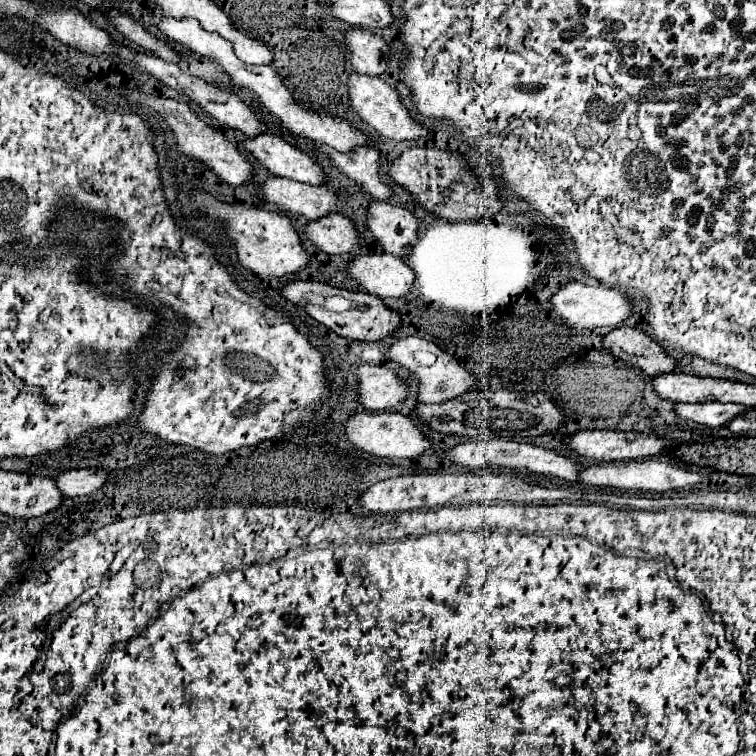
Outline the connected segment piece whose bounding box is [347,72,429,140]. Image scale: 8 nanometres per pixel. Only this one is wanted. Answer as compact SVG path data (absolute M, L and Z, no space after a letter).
M351 74L347 80L349 86L349 102L351 108L361 116L361 120L371 126L379 136L383 138L391 138L391 140L413 140L419 136L429 134L429 130L421 124L417 124L409 112L405 110L405 106L399 102L397 90L391 88L389 84L385 84L379 76L367 76L367 74Z

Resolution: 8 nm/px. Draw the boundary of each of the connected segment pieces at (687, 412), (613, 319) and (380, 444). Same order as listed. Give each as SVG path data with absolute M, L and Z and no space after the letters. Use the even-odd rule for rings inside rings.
M705 402L705 404L675 404L673 412L679 418L705 424L709 428L719 428L727 424L727 420L739 416L745 408L739 408L739 404L721 404L721 402Z
M569 282L561 286L551 298L549 298L551 310L563 318L563 324L573 330L595 330L595 328L615 328L619 322L623 322L629 312L631 304L627 302L625 294L613 288L593 288L579 282Z
M351 412L347 422L343 424L343 432L357 450L381 458L417 458L431 448L429 440L421 434L413 420L399 412Z

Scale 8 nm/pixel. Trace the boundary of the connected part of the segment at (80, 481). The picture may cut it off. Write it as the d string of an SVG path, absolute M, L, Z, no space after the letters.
M87 468L87 470L59 472L53 480L55 480L57 488L61 490L61 494L71 498L71 496L83 496L83 494L95 492L105 482L105 478L107 478L107 474L103 470Z

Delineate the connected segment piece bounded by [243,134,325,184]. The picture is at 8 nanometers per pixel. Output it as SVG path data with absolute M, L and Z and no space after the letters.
M273 134L247 136L243 140L243 148L251 156L255 156L255 160L263 164L273 176L283 176L305 184L325 182L321 166L309 154L287 144L279 136L273 136Z

